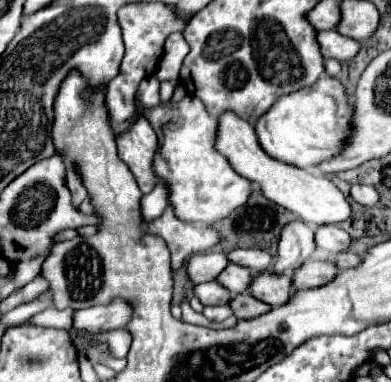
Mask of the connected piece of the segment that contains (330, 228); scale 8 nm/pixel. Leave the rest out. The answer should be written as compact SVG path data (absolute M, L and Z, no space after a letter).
M321 225L315 231L315 243L317 243L317 247L323 249L323 251L329 251L329 253L347 251L349 241L351 241L349 233L343 231L341 227L337 227L337 225Z

